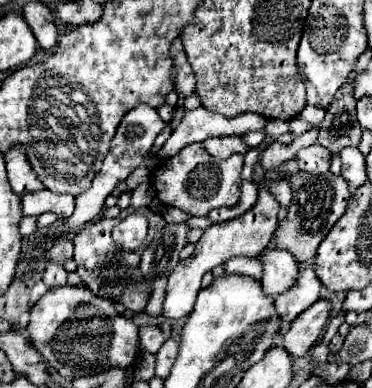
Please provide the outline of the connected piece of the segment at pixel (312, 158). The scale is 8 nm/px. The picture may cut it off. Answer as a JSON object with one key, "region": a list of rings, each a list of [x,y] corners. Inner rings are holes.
{"region":[[[314,143],[306,149],[300,149],[296,153],[296,157],[300,157],[300,169],[308,171],[308,173],[324,173],[330,169],[330,159],[332,153],[328,149],[322,149],[322,145]]]}

